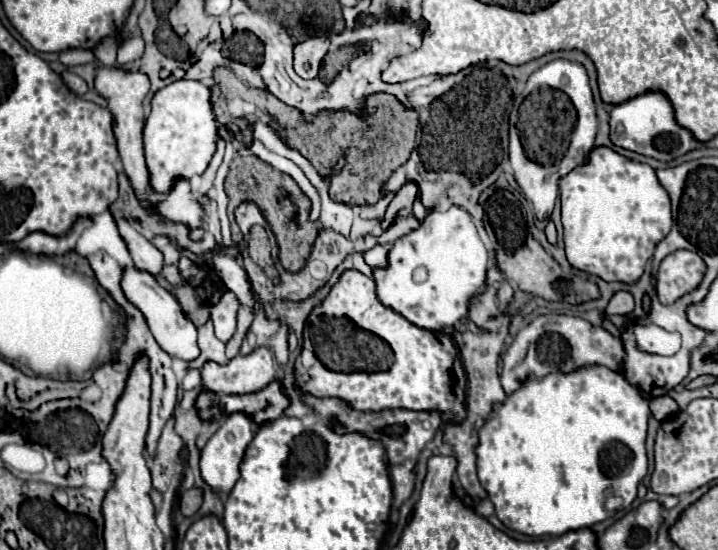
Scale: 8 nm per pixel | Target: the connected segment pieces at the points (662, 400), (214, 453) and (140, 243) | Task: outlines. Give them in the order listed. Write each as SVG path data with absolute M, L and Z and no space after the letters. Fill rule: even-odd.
M663 395L663 397L655 397L655 399L651 399L651 413L653 413L653 417L655 419L659 419L659 421L663 421L663 419L667 419L667 417L673 417L675 413L677 413L677 403L669 397L669 395Z
M243 413L227 415L225 421L221 423L219 431L207 441L205 449L201 451L201 477L215 493L229 495L233 485L237 483L237 479L239 479L239 465L241 465L241 459L245 455L247 445L253 439L253 429L255 429L255 423L247 415L243 415Z
M119 217L115 219L115 223L119 227L123 241L127 243L127 249L135 261L135 267L149 271L151 275L157 275L163 267L163 255L159 253L159 249L149 239L145 239L141 233L137 233L135 227L127 219Z

